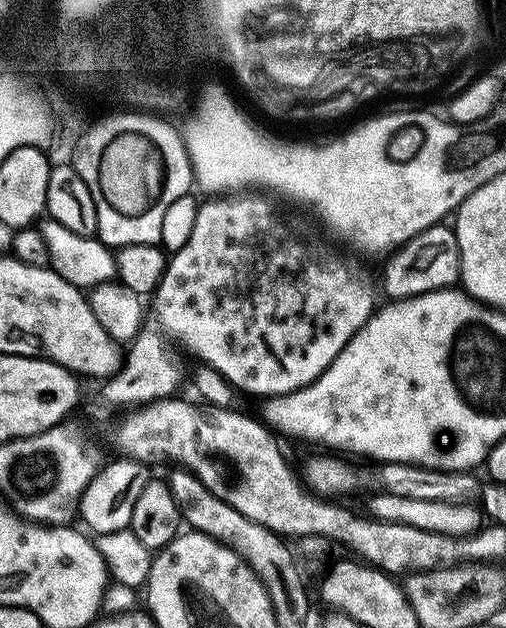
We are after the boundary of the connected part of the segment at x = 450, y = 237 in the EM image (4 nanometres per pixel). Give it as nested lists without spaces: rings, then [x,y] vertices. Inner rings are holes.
[[[439,224],[419,232],[410,242],[400,247],[389,260],[385,268],[385,290],[389,293],[388,297],[393,300],[414,298],[432,290],[456,287],[461,277],[461,257],[456,233]]]

